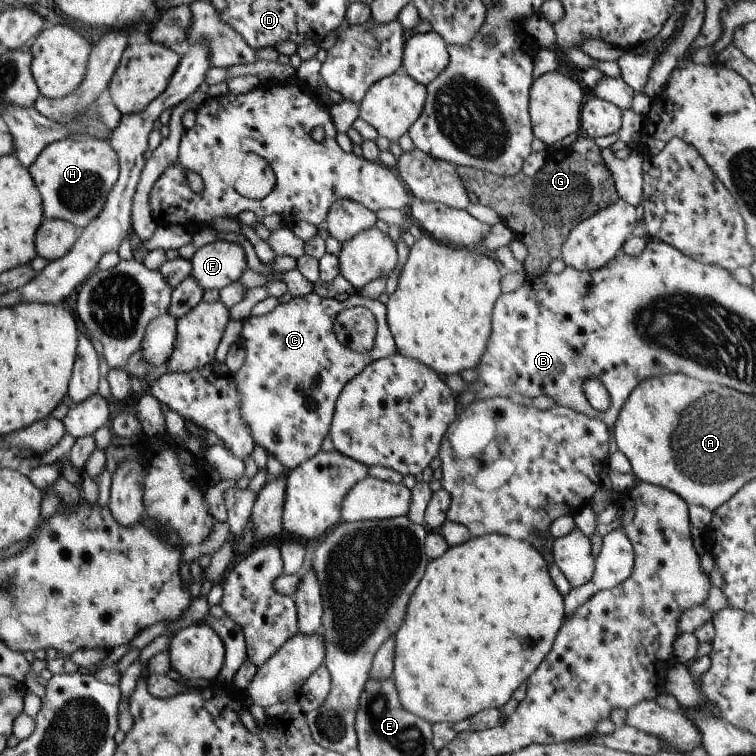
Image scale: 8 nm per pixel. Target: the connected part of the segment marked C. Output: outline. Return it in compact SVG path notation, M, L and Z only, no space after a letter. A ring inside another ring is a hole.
M311 291L305 296L296 296L288 302L279 303L264 315L247 317L242 322L239 337L244 350L241 368L233 373L234 387L240 400L241 418L247 423L254 445L262 446L267 456L276 458L284 469L291 470L320 451L321 440L328 430L335 410L335 402L344 386L355 378L371 361L391 356L396 352L395 343L386 323L386 306L378 299L370 299L353 292L343 301L319 297ZM363 306L372 312L376 320L376 335L371 350L358 353L341 346L332 331L335 315L343 309Z

